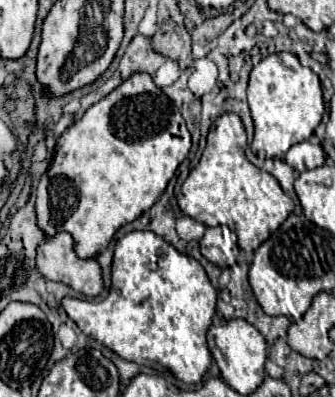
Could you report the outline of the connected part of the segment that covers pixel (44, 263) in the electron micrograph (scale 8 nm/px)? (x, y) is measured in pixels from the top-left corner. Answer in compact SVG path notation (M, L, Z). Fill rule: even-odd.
M69 233L47 237L39 245L37 269L43 277L65 283L85 297L97 297L105 289L99 263L95 259L79 259Z

